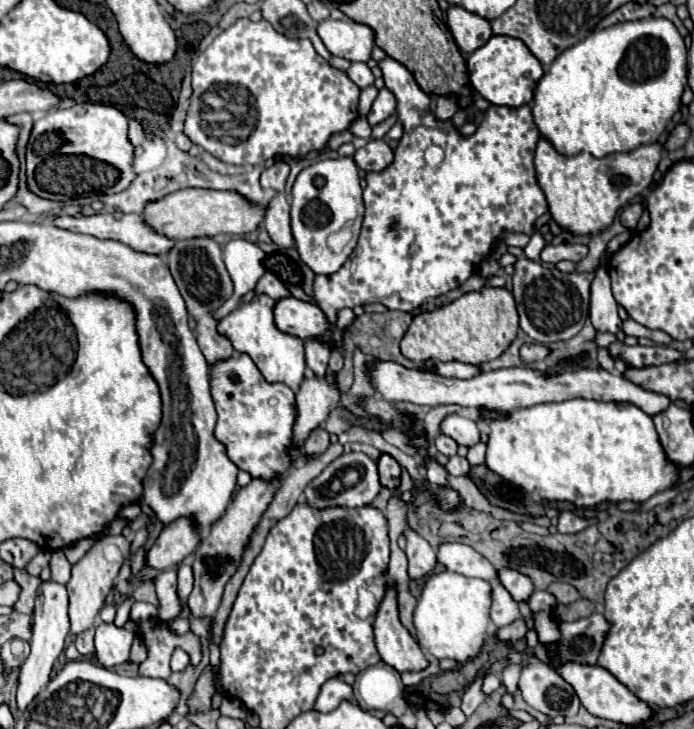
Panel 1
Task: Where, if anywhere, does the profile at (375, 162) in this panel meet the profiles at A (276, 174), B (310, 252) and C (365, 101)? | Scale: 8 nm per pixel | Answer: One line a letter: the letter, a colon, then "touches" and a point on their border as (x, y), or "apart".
A: apart
B: touches (355, 162)
C: apart

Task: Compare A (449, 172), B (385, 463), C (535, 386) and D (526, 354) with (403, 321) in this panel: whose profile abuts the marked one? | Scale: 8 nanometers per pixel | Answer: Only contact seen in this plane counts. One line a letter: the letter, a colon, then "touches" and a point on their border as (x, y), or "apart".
A: touches (399, 310)
B: apart
C: touches (398, 363)
D: apart

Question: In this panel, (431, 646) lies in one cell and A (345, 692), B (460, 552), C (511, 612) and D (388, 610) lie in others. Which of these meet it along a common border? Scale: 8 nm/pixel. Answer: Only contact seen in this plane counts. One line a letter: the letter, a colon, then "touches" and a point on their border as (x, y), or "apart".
A: apart
B: touches (469, 576)
C: touches (490, 604)
D: touches (421, 647)

